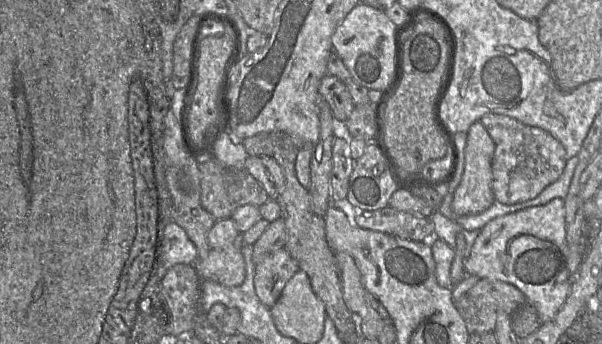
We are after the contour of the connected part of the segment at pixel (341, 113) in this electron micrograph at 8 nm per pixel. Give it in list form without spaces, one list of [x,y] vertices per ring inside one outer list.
[[[326,74],[320,82],[318,92],[330,106],[338,129],[341,129],[341,125],[346,122],[355,108],[346,83],[335,76]]]

